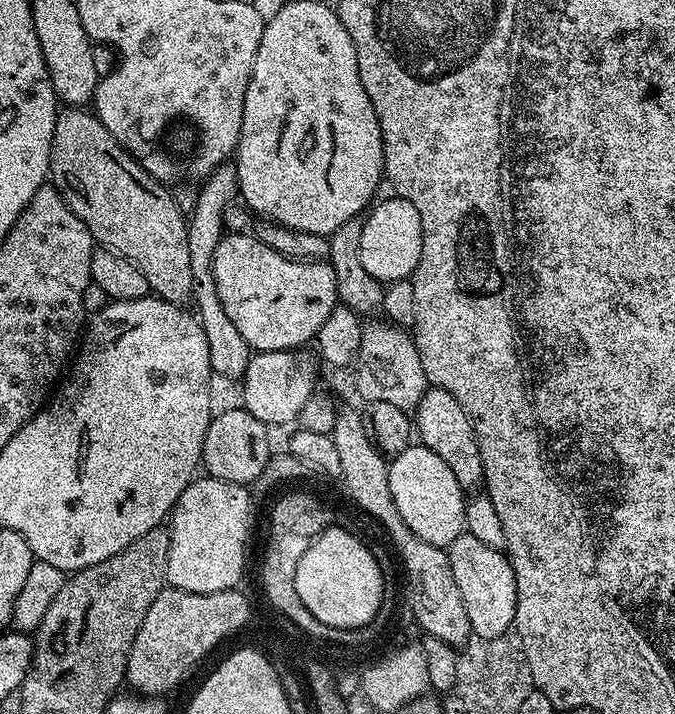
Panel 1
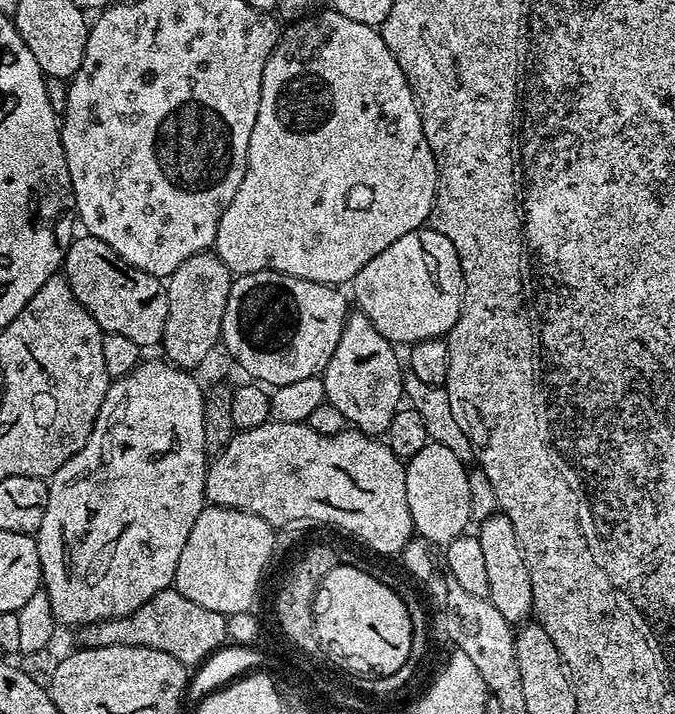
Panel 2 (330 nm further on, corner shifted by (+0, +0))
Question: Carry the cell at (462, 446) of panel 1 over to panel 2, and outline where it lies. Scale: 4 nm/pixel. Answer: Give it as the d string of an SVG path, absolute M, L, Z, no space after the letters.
M493 514L479 521L478 528L480 528L478 539L482 546L482 559L486 566L487 597L491 600L494 610L498 610L498 614L502 614L502 618L506 618L509 625L519 625L527 621L532 612L532 587L520 544L514 534L514 526L510 518L502 514Z

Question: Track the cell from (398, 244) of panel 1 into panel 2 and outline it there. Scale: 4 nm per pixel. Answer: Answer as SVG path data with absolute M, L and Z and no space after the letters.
M425 226L416 228L410 234L402 234L398 242L390 242L382 254L370 258L362 270L350 281L350 289L356 295L355 307L370 318L374 324L374 330L382 334L393 345L411 346L419 340L435 340L447 337L454 322L460 317L460 302L464 298L464 275L458 262L458 254L450 242L442 234L438 234L435 228Z

